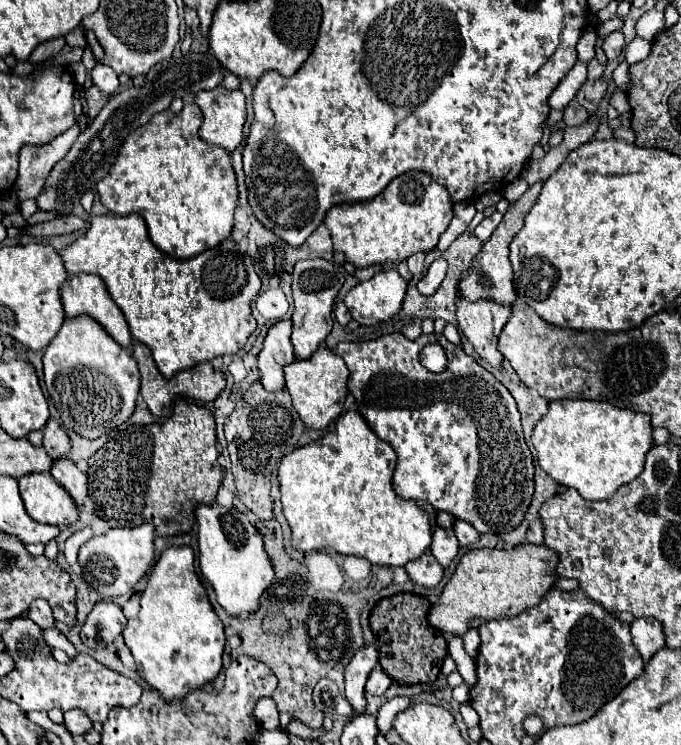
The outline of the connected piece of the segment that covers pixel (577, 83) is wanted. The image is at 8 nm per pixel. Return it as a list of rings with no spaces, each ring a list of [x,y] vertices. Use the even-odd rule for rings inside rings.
[[[577,62],[571,72],[559,82],[559,86],[555,88],[555,92],[549,98],[549,106],[553,110],[563,110],[577,94],[577,90],[581,88],[581,84],[587,78],[587,66],[583,62]]]

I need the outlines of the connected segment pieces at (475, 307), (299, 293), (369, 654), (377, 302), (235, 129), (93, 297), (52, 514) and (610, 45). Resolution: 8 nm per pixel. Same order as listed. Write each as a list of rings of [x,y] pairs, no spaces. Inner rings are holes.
[[[457,296],[457,322],[463,336],[473,344],[477,354],[487,360],[493,368],[501,368],[503,356],[497,350],[499,332],[511,318],[513,304],[499,304],[495,300],[475,300],[469,302]]]
[[[307,258],[295,264],[293,284],[291,284],[293,304],[295,304],[291,340],[295,346],[297,358],[309,358],[321,346],[321,342],[329,336],[331,326],[333,326],[333,304],[343,282],[345,282],[345,276],[341,268],[337,268],[335,264],[323,258]]]
[[[363,646],[363,648],[359,648],[359,652],[355,652],[355,656],[351,658],[351,662],[345,668],[345,696],[357,714],[367,712],[367,702],[365,702],[363,690],[365,690],[365,682],[367,682],[369,674],[377,666],[379,666],[379,648]]]
[[[385,268],[367,282],[359,282],[347,296],[345,306],[353,320],[365,326],[391,320],[399,314],[407,292],[407,280],[395,268]]]
[[[217,86],[213,90],[197,92],[195,104],[203,112],[203,124],[199,136],[213,146],[221,146],[233,152],[243,140],[245,124],[245,96],[241,90],[225,90]]]
[[[79,274],[79,276],[69,276],[67,284],[61,288],[61,302],[65,306],[65,314],[69,318],[77,318],[77,316],[89,316],[93,318],[119,346],[129,348],[133,342],[133,336],[129,332],[129,324],[123,316],[123,312],[117,308],[117,304],[113,302],[113,298],[107,294],[107,288],[103,282],[97,280],[97,276],[93,274]]]
[[[51,474],[47,476],[23,476],[19,478],[19,492],[27,514],[41,524],[71,526],[79,518],[75,502],[59,488]]]
[[[613,32],[603,40],[603,52],[607,56],[607,60],[617,58],[625,48],[625,40],[623,40],[623,32]]]

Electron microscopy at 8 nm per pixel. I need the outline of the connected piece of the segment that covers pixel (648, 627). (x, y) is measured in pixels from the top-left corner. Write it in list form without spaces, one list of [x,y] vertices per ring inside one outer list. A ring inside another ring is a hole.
[[[639,618],[631,624],[631,636],[633,644],[641,652],[643,660],[649,662],[659,650],[663,650],[665,644],[665,630],[663,624],[655,618]]]

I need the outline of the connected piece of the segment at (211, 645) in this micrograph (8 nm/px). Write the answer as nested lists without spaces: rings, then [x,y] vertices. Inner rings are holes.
[[[189,546],[167,548],[161,554],[161,558],[155,562],[155,566],[149,574],[147,588],[141,594],[141,610],[139,610],[137,618],[131,618],[127,622],[127,628],[123,630],[123,638],[135,658],[137,674],[147,682],[149,688],[157,690],[165,702],[181,700],[189,692],[193,692],[217,678],[217,674],[223,668],[221,656],[223,656],[223,646],[225,646],[225,630],[223,630],[223,624],[217,618],[213,606],[209,604],[207,592],[195,572],[193,548],[189,548]]]

